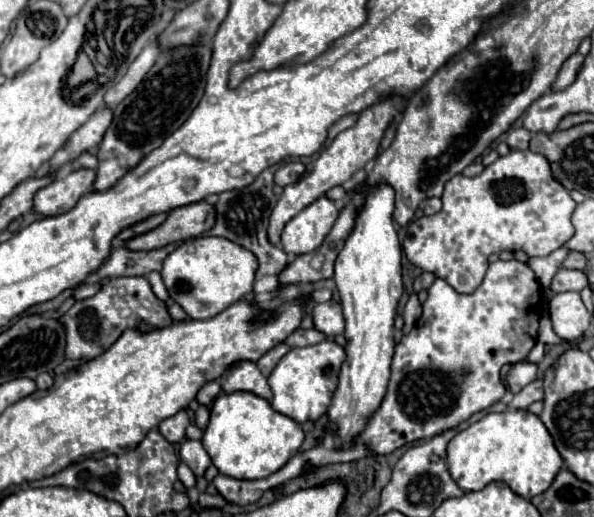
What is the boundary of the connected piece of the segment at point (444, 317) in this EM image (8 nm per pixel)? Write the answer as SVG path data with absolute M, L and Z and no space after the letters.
M511 259L511 261L495 261L489 265L487 273L485 273L485 279L483 283L473 291L473 293L457 293L447 281L443 279L435 279L433 285L429 287L429 295L427 295L427 301L423 303L423 313L419 317L419 321L415 323L415 329L411 329L411 333L403 335L403 339L395 345L395 355L393 355L393 363L391 363L391 379L389 379L389 385L387 385L387 393L379 405L379 409L367 419L367 425L365 429L357 435L357 441L361 441L371 455L387 455L387 453L393 453L395 449L407 445L407 443L413 443L413 441L419 441L419 439L427 439L427 437L435 437L447 429L453 429L457 427L459 423L467 421L473 413L481 411L481 409L487 409L491 405L495 405L505 393L505 385L501 383L501 377L499 377L499 371L503 365L507 363L519 363L519 361L527 361L527 355L529 351L535 347L537 343L537 329L539 329L539 309L543 309L543 305L539 307L541 303L541 287L539 287L539 281L535 279L535 273L527 267L527 263L521 263L517 259Z

